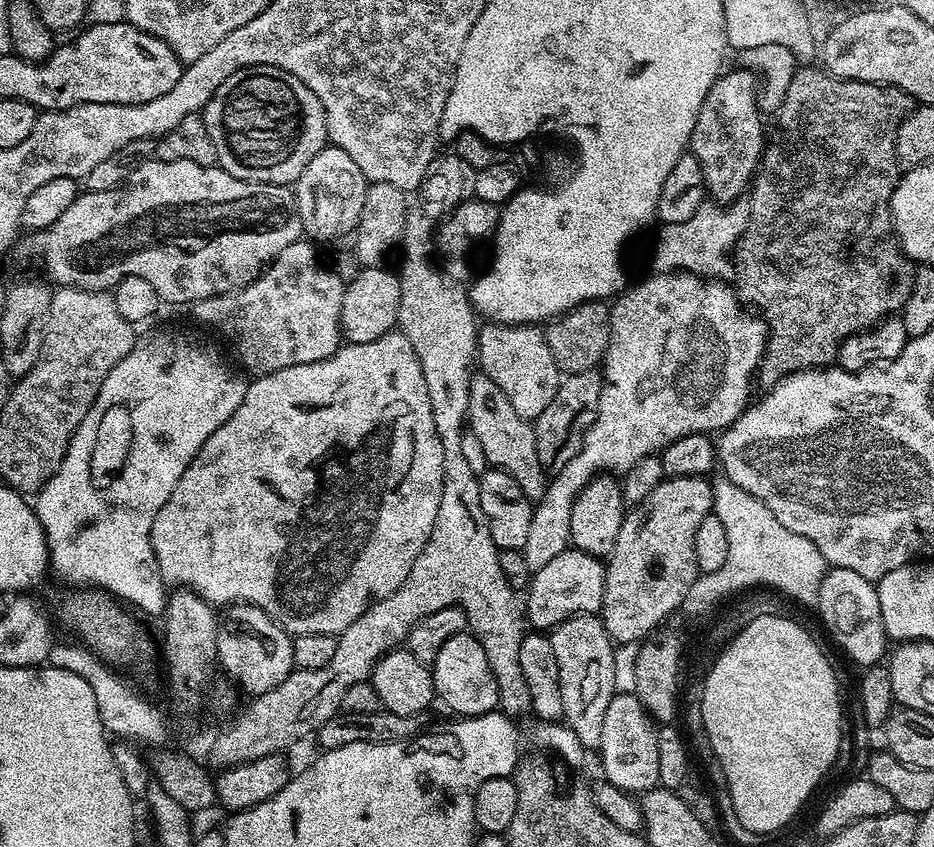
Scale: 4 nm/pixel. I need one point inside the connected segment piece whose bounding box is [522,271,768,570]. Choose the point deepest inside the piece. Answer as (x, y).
(682, 355)

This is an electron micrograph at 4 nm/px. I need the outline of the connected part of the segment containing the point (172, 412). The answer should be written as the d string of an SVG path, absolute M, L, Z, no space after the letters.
M156 332L153 336L137 339L136 347L110 370L98 398L90 406L86 418L78 426L78 430L72 436L70 446L62 458L62 466L42 486L40 491L34 496L34 511L38 522L44 531L44 541L48 543L48 563L51 571L56 572L56 576L64 584L76 584L72 586L87 586L92 590L103 590L119 601L129 600L132 604L137 604L148 616L163 617L164 608L168 604L169 593L166 591L166 585L162 574L158 570L158 562L154 558L154 550L150 542L150 530L154 526L154 518L162 506L166 506L166 498L174 494L174 486L178 486L178 478L190 466L190 462L198 454L198 450L242 406L242 398L246 394L248 384L240 376L232 373L232 368L226 361L220 357L220 352L212 344L203 344L200 340L191 340L188 336L183 336L180 332Z

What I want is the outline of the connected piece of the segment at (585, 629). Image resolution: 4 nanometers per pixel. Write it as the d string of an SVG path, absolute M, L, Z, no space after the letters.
M581 614L563 620L561 624L551 629L554 658L558 658L558 678L562 686L562 710L564 711L563 723L575 734L578 742L585 749L599 749L602 738L602 718L606 718L606 706L610 706L612 697L618 691L616 685L616 656L612 653L614 641L604 629L604 622L596 614Z

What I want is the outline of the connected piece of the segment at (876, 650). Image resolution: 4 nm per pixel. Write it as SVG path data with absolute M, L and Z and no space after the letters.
M829 567L824 573L815 607L820 608L820 620L828 627L830 635L836 639L836 644L859 666L871 666L881 663L885 659L884 647L890 644L884 635L882 626L882 606L878 606L878 594L873 581L862 578L862 574L854 574L854 570L842 570L841 568Z

